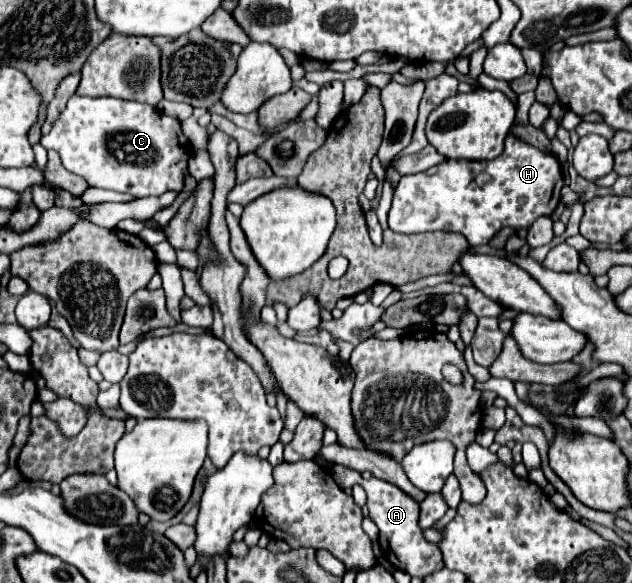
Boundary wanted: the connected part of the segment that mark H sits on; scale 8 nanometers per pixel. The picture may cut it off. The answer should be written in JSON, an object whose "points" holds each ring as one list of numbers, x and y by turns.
{"points":[[508,135,504,153,492,161,444,161,424,173,406,175,398,181,394,189,392,209,388,213,388,225,396,233,422,233,422,231,454,231,462,233,470,247,490,243,490,239,502,227,530,227,534,219,542,215,552,215,560,203,560,191,564,187,564,177,558,159,552,153,542,153,540,149]]}

